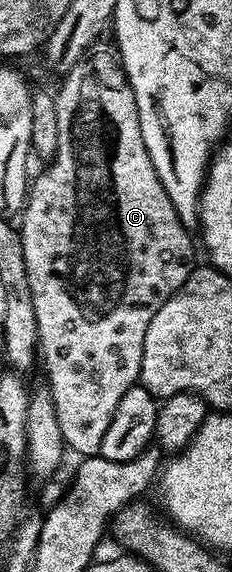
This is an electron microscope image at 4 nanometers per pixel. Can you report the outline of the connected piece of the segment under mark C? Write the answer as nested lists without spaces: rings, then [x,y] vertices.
[[[114,49],[90,51],[62,79],[63,87],[57,90],[57,152],[51,159],[44,174],[34,175],[29,186],[29,193],[22,211],[23,223],[18,223],[19,239],[25,256],[25,272],[29,280],[29,292],[35,309],[37,332],[39,333],[39,350],[41,364],[47,368],[47,380],[53,396],[53,404],[57,412],[57,424],[61,428],[61,436],[68,447],[71,446],[79,456],[95,456],[99,454],[101,440],[105,440],[105,432],[113,420],[113,412],[117,412],[117,404],[121,404],[121,396],[129,392],[129,388],[139,382],[141,372],[141,356],[145,344],[145,332],[149,332],[149,320],[157,316],[157,308],[165,304],[165,300],[173,297],[185,284],[190,276],[195,258],[195,246],[191,243],[192,231],[183,225],[177,216],[157,172],[153,168],[153,160],[149,160],[149,152],[145,148],[145,140],[141,136],[141,120],[137,116],[137,100],[133,96],[133,88],[129,84],[127,74],[123,70],[118,53]]]

